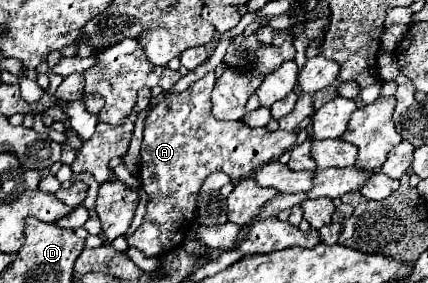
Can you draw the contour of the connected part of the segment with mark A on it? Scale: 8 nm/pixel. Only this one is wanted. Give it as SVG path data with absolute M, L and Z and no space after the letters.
M210 72L184 92L170 94L152 108L144 122L140 180L146 184L149 197L144 221L130 236L128 244L142 250L146 256L162 256L184 242L186 230L194 224L198 190L208 174L224 172L232 182L238 182L250 176L258 166L264 166L272 158L276 160L296 142L296 132L268 132L266 128L250 128L244 120L216 120L210 112L214 82L216 76Z

